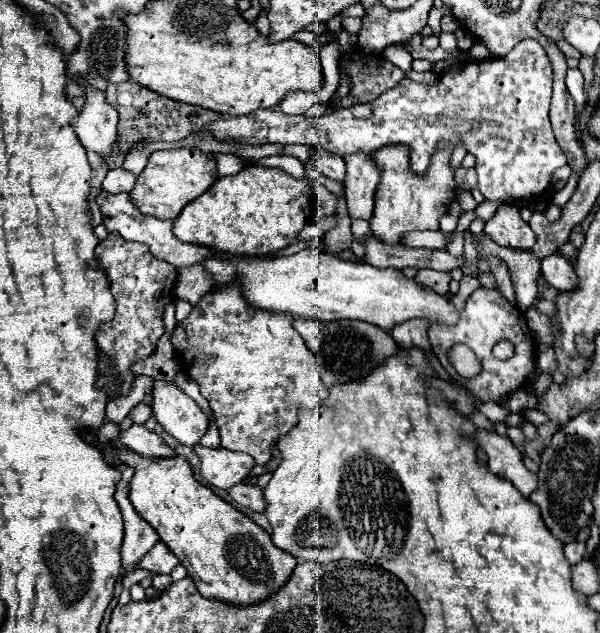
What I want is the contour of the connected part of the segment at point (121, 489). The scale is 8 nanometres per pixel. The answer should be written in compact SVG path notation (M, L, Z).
M118 465L122 479L116 485L116 501L122 509L124 515L124 545L122 545L122 567L124 567L124 575L128 575L126 571L136 565L150 549L152 545L156 545L158 533L152 529L152 525L148 525L148 521L144 521L132 507L130 499L128 499L128 483L134 475L134 471L128 465Z

